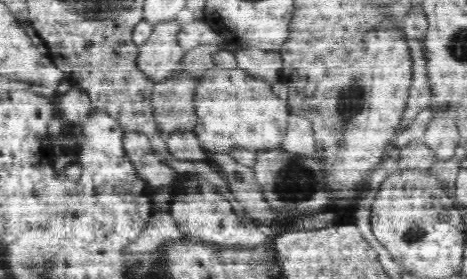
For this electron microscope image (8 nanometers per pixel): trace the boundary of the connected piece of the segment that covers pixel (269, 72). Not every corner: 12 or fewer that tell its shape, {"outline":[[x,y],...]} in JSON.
{"outline":[[255,47],[235,53],[249,75],[275,81],[281,55]]}

